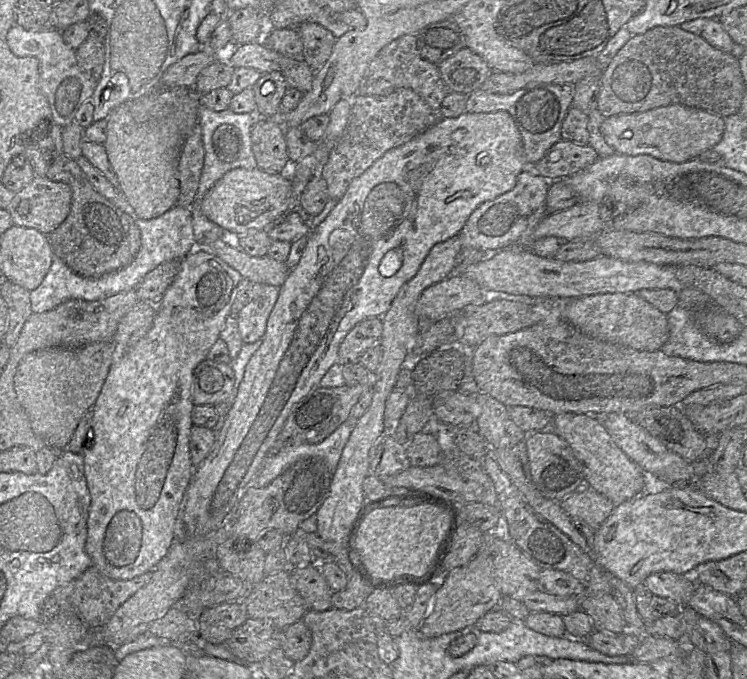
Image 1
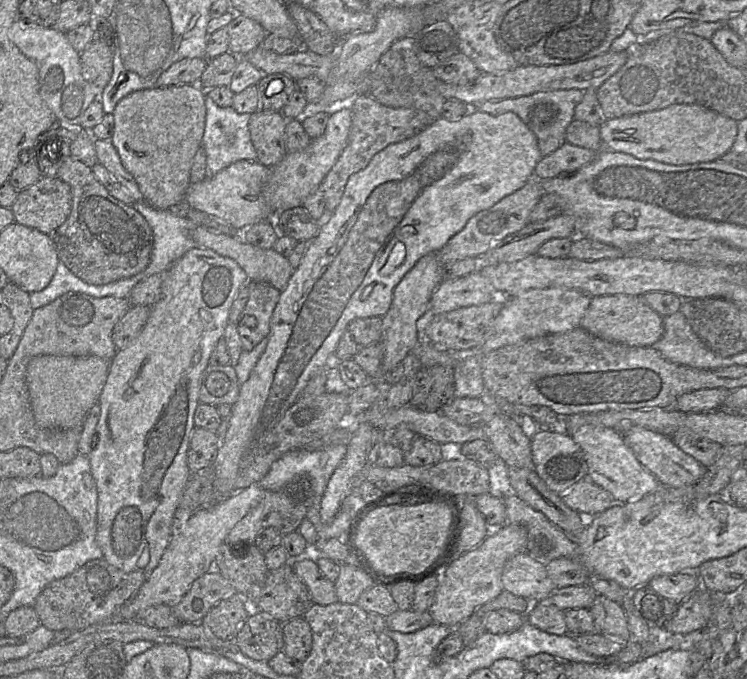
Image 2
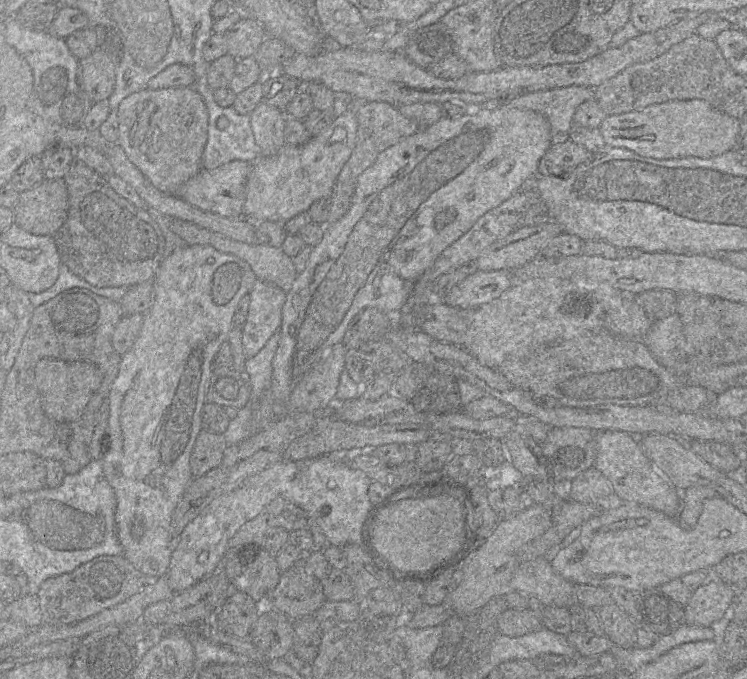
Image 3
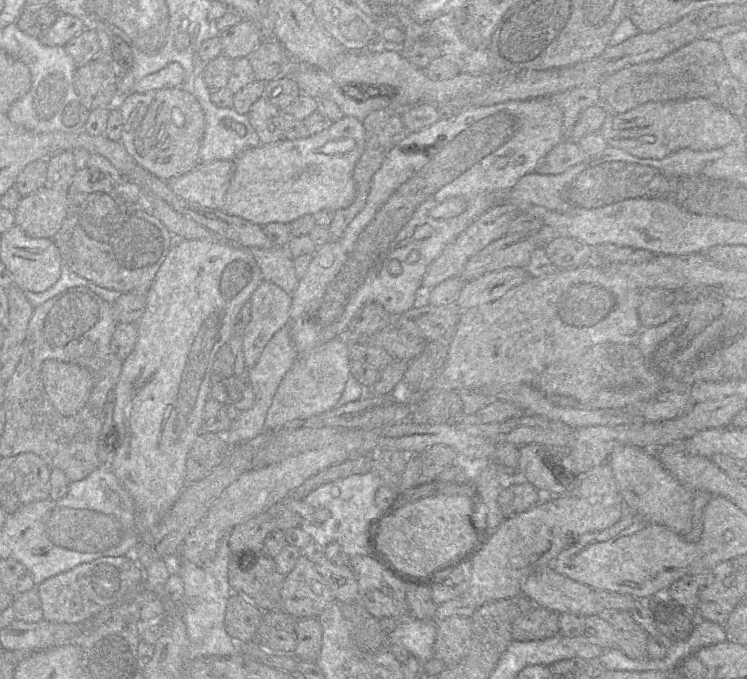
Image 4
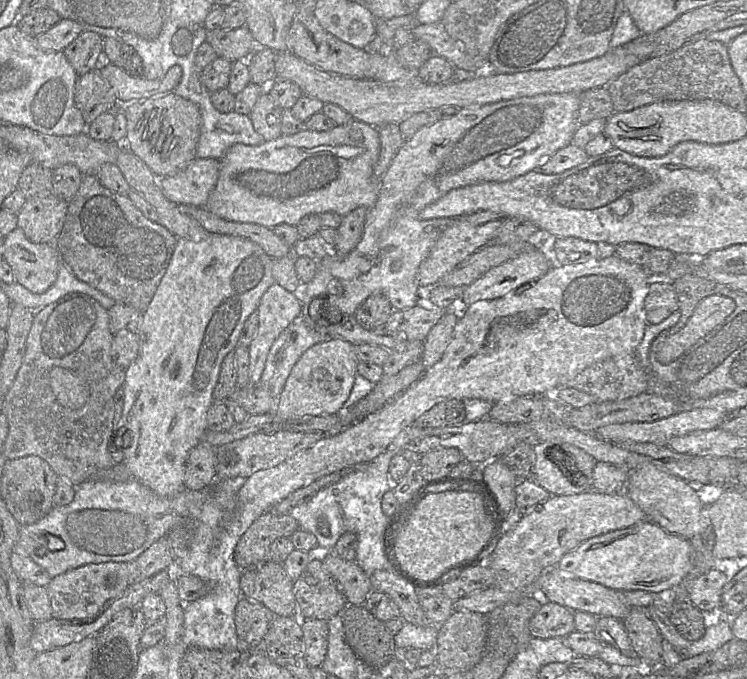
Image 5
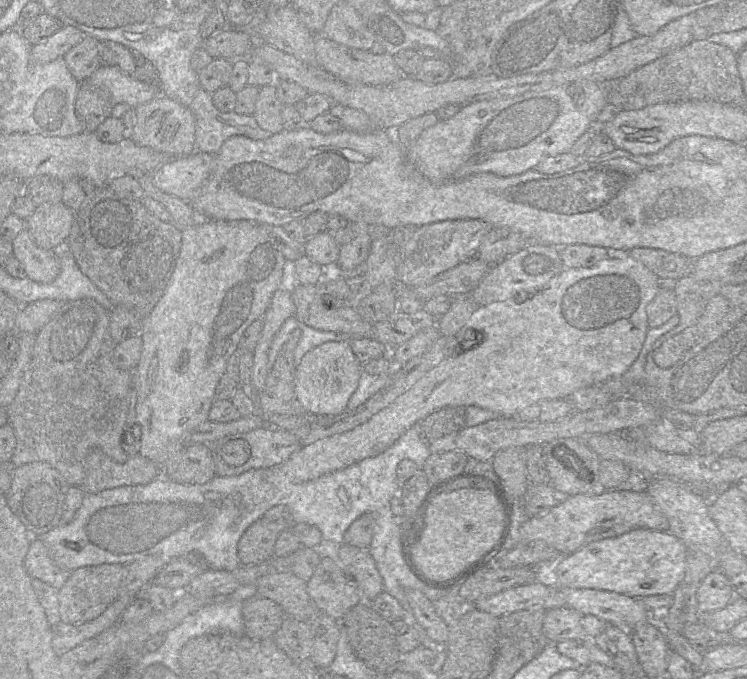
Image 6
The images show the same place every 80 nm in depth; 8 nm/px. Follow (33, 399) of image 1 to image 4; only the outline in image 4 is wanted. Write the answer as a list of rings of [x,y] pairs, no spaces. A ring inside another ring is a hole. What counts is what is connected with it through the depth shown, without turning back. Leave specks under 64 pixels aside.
[[[46,360],[41,366],[45,392],[63,416],[73,416],[87,403],[92,387],[91,373],[77,364]]]

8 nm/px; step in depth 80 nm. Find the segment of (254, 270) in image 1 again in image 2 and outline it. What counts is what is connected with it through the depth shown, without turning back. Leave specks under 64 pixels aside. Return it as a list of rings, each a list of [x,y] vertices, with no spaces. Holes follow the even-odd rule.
[[[194,226],[191,230],[191,238],[195,243],[195,247],[211,249],[221,256],[233,259],[245,271],[249,282],[265,282],[273,286],[279,292],[286,289],[288,281],[295,270],[289,263],[289,260],[273,248],[262,249],[241,242],[238,238],[238,232],[234,234],[223,234],[202,226]]]

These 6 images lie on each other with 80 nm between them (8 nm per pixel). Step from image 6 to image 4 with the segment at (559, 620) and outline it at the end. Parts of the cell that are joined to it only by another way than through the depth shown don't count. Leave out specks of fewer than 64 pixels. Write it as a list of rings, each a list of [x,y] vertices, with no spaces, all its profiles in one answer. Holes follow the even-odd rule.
[[[543,607],[533,608],[512,624],[513,640],[542,640],[555,635],[560,635],[558,613]]]

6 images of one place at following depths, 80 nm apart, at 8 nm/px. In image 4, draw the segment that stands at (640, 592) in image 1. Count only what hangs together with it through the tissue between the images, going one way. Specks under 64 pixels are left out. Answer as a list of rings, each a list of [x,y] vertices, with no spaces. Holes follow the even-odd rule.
[[[649,598],[647,608],[659,632],[671,642],[687,639],[694,630],[690,613],[672,598],[668,600]]]

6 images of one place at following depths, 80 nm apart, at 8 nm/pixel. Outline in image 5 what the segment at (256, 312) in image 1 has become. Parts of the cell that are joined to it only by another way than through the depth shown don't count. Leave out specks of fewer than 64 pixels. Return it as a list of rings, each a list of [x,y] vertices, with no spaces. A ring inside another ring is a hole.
[[[273,284],[263,294],[258,313],[258,330],[248,347],[249,384],[260,382],[269,349],[279,334],[301,314],[296,295]]]

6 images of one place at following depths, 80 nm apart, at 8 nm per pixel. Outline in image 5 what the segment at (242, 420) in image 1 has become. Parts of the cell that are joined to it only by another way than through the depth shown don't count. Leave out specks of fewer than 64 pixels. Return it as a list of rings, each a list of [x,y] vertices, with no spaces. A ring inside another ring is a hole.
[[[578,93],[538,94],[461,108],[448,119],[439,118],[433,124],[420,128],[403,143],[379,180],[378,199],[367,212],[363,233],[356,247],[345,257],[330,253],[318,262],[314,278],[300,284],[298,292],[293,293],[301,304],[300,317],[306,326],[315,329],[338,324],[344,317],[352,317],[358,306],[374,294],[384,295],[393,312],[413,308],[418,300],[426,300],[430,288],[419,287],[419,267],[453,218],[422,220],[420,212],[452,189],[483,182],[506,182],[535,170],[546,158],[571,144],[578,127],[579,107]],[[394,261],[400,263],[396,272],[391,270]]]

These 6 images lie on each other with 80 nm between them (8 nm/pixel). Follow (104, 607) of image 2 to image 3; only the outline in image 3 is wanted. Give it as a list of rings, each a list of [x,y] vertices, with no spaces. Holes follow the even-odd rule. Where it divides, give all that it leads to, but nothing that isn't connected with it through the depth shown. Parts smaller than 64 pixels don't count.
[[[123,555],[97,557],[70,573],[47,579],[41,584],[37,597],[40,603],[42,625],[75,625],[126,601],[146,584],[146,576]]]

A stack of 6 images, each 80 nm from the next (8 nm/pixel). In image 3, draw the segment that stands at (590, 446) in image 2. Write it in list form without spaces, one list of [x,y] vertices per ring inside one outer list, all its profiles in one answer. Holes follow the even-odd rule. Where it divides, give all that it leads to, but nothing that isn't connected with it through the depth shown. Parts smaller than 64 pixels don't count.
[[[595,431],[597,456],[594,467],[609,480],[613,493],[630,503],[643,505],[678,518],[682,508],[680,491],[657,470],[644,454],[637,438],[620,431]]]

